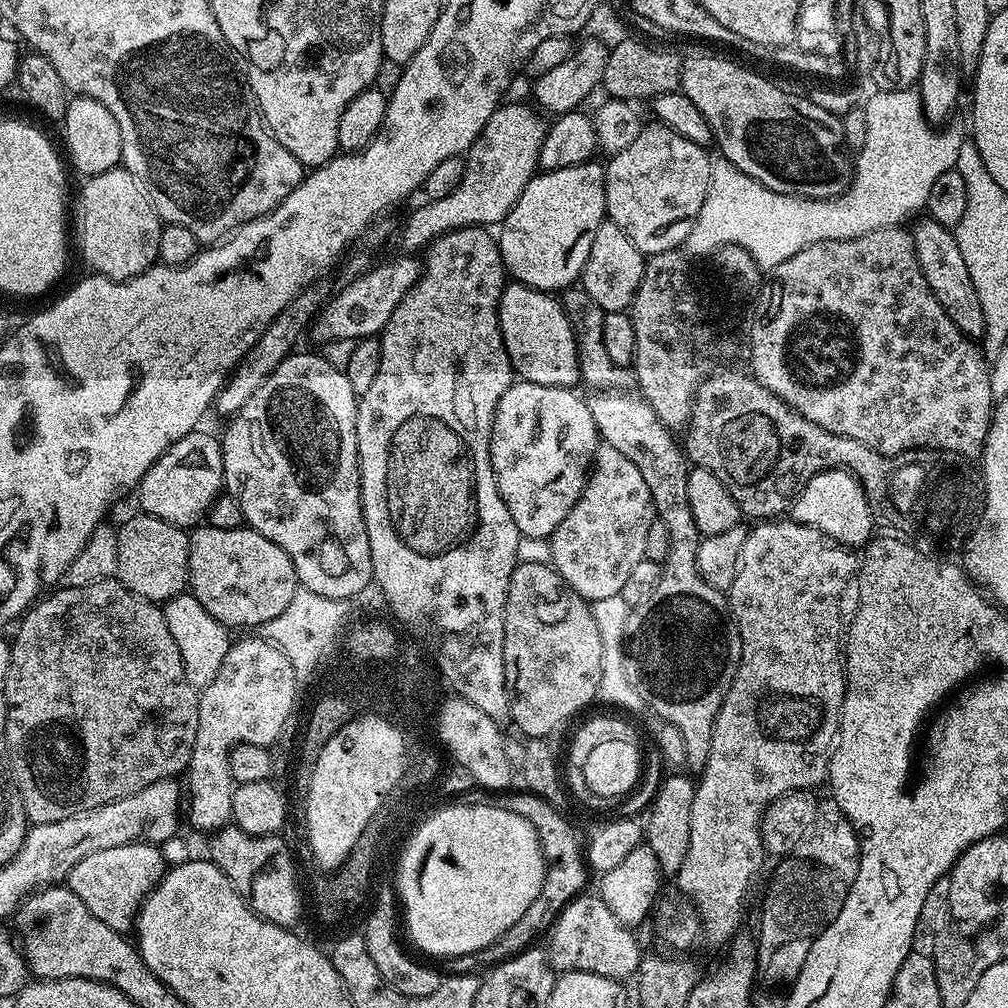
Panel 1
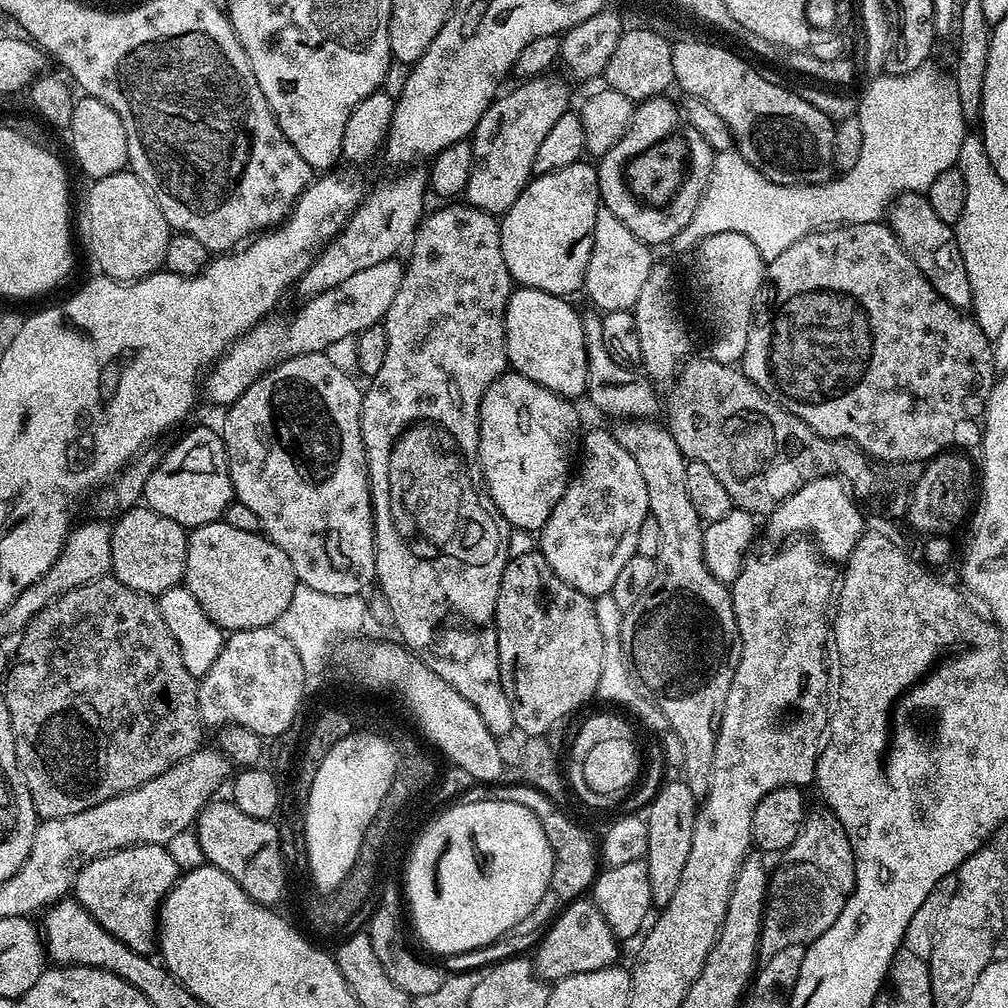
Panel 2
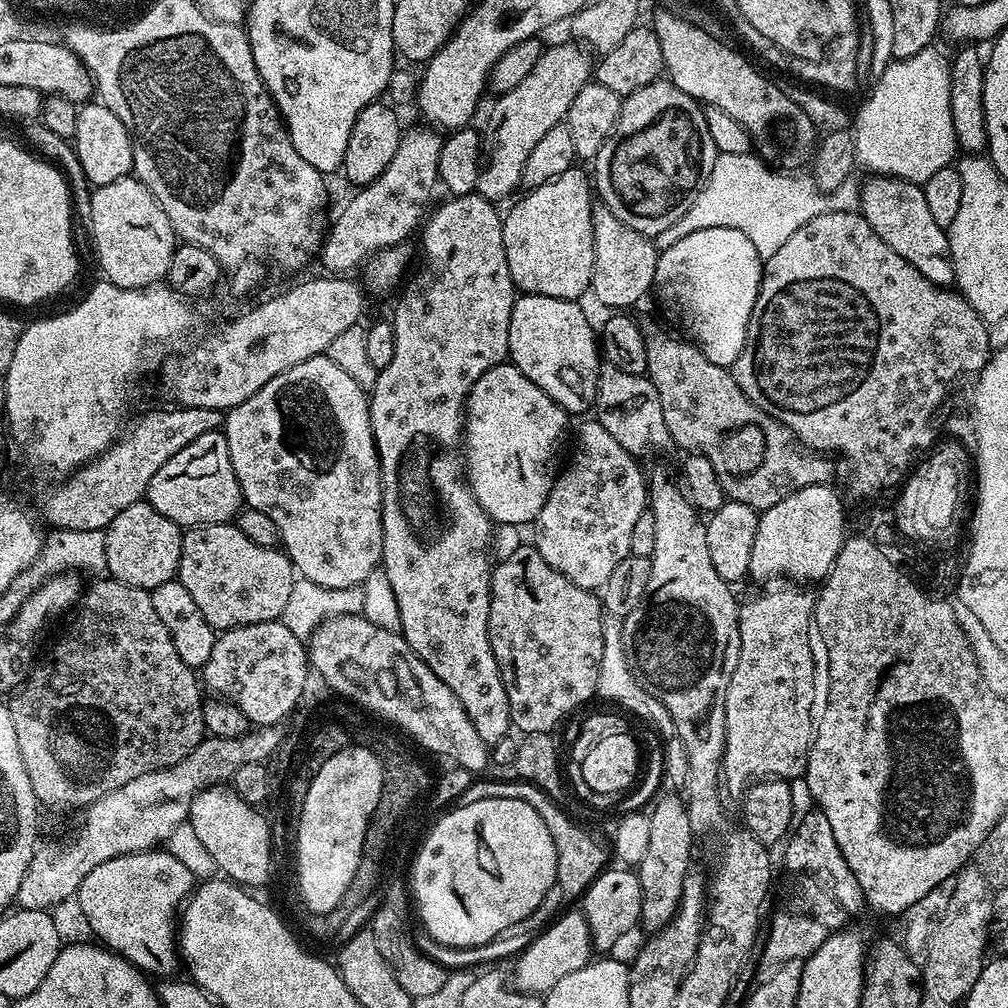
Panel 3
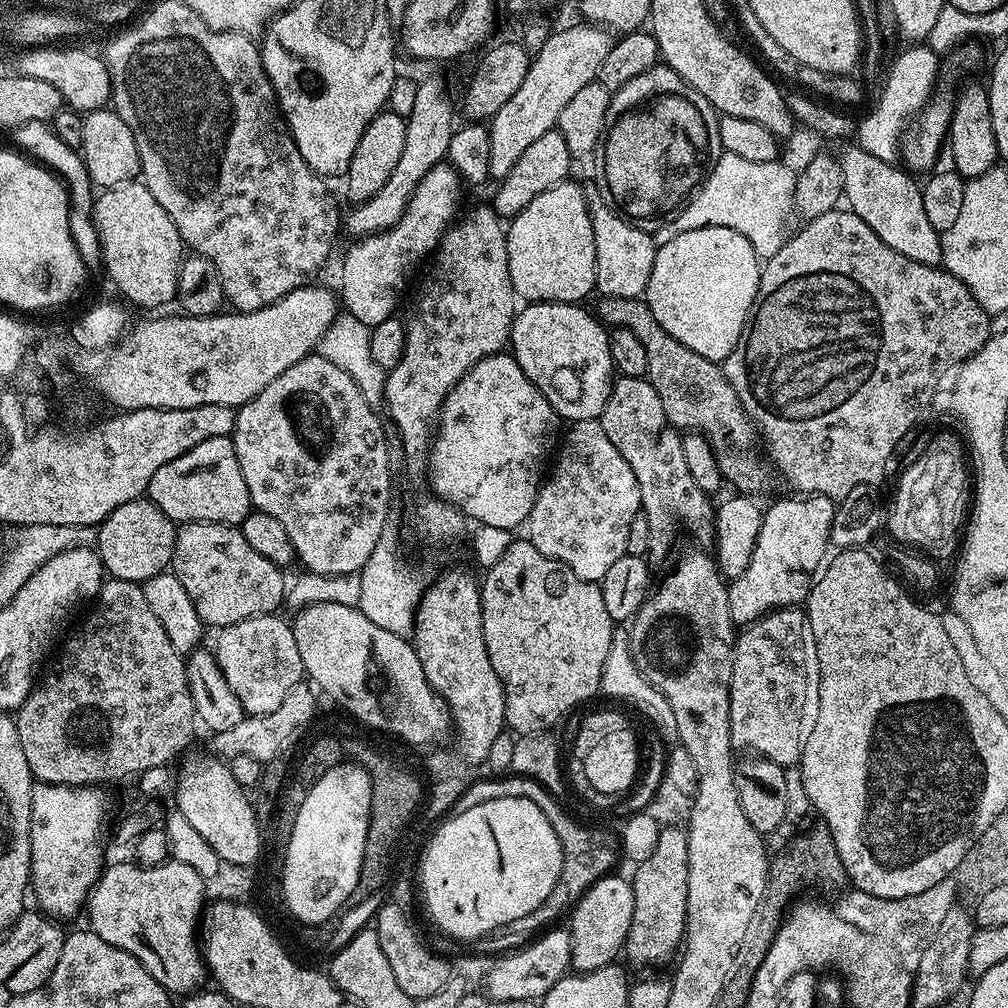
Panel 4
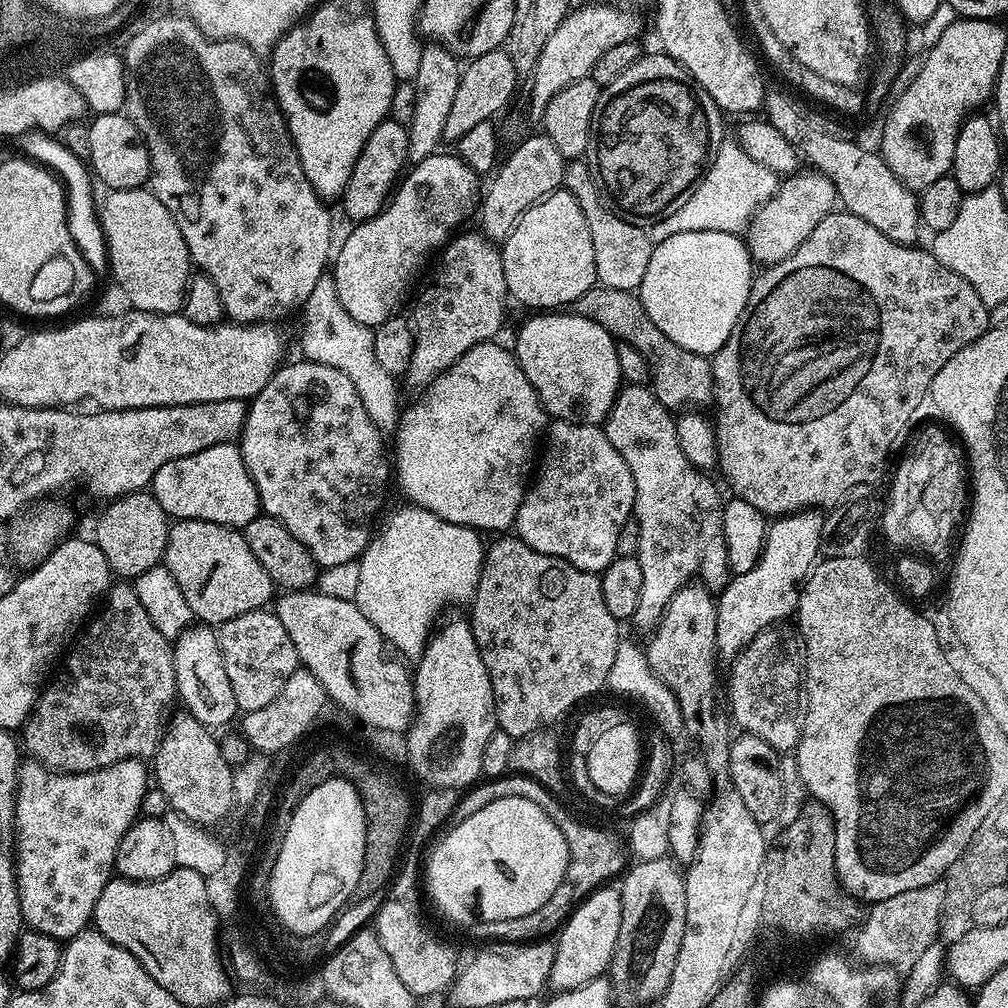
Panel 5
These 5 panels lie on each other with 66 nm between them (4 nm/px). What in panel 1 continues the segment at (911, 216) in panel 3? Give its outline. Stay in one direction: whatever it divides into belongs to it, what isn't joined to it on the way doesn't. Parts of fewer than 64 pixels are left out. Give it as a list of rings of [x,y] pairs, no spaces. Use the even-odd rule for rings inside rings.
[[[923,218],[910,228],[913,244],[916,245],[916,257],[922,274],[940,303],[940,311],[947,323],[957,328],[962,335],[969,338],[980,338],[984,335],[982,308],[970,280],[970,274],[963,262],[962,254],[956,245],[956,237],[947,228],[943,228],[931,218]]]

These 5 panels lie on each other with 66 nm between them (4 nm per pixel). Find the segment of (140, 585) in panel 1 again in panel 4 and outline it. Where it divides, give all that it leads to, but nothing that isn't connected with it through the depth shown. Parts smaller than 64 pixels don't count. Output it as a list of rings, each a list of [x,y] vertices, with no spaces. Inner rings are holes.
[[[147,498],[118,506],[96,528],[95,549],[104,563],[105,573],[113,580],[143,582],[165,571],[172,563],[177,525]]]

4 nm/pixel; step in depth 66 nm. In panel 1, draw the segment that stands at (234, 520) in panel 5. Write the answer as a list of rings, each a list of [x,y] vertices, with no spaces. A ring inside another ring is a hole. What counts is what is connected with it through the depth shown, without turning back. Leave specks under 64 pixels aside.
[[[205,430],[186,434],[171,444],[146,470],[138,485],[139,511],[145,516],[157,516],[179,528],[188,530],[207,517],[208,507],[225,491],[220,440]]]

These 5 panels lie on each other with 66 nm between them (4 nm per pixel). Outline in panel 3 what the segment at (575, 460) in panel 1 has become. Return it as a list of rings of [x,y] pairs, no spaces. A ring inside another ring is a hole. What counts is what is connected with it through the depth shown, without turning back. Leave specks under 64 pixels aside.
[[[505,362],[486,370],[468,392],[462,448],[466,453],[466,483],[488,519],[496,524],[531,525],[542,510],[554,480],[548,477],[548,459],[556,443],[564,436],[569,413],[552,401],[530,378],[521,374],[516,365]]]

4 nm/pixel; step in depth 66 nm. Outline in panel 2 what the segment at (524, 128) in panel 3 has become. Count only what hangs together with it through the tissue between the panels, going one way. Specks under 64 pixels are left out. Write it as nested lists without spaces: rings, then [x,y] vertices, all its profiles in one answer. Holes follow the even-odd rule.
[[[545,74],[525,79],[517,88],[497,95],[486,110],[486,114],[482,114],[476,131],[470,137],[474,162],[470,170],[470,182],[466,182],[466,190],[463,194],[463,199],[472,207],[483,212],[503,214],[508,211],[510,206],[514,206],[514,198],[518,198],[518,194],[522,194],[522,190],[532,179],[534,157],[538,155],[538,146],[542,146],[542,138],[546,138],[546,134],[550,134],[554,122],[558,122],[558,118],[562,118],[562,114],[569,111],[570,108],[567,86],[558,77],[552,75]]]

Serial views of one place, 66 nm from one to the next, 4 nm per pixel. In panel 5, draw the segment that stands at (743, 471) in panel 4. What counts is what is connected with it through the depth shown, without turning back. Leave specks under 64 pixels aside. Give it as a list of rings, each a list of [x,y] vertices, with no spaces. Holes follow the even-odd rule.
[[[597,286],[586,290],[582,298],[571,304],[570,310],[576,316],[590,318],[590,322],[598,322],[598,326],[609,332],[613,340],[634,346],[634,350],[638,350],[638,354],[646,358],[650,387],[668,409],[700,410],[705,407],[703,404],[713,403],[714,389],[709,357],[682,350],[678,342],[670,342],[670,338],[666,338],[666,334],[662,334],[662,330],[654,326],[654,321],[650,319],[650,314],[646,314],[646,306],[642,306],[636,292]]]

